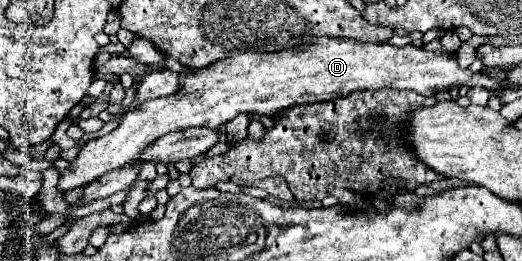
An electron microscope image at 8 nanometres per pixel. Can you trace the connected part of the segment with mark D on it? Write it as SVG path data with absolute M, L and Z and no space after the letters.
M324 37L314 45L300 45L298 49L274 53L240 53L238 57L228 57L208 67L180 73L178 81L178 93L142 103L134 111L126 113L112 133L88 141L72 161L72 169L64 169L60 173L58 191L66 193L70 189L92 183L112 169L126 167L126 163L134 161L140 149L166 133L184 131L188 127L218 129L220 125L234 119L240 111L272 117L276 111L282 111L286 107L332 101L350 95L352 91L384 87L412 89L426 97L460 85L484 87L488 91L502 89L502 83L498 83L496 79L484 73L462 69L456 57L444 49L426 51L418 49L416 45L394 47L390 43L338 41L334 37Z

